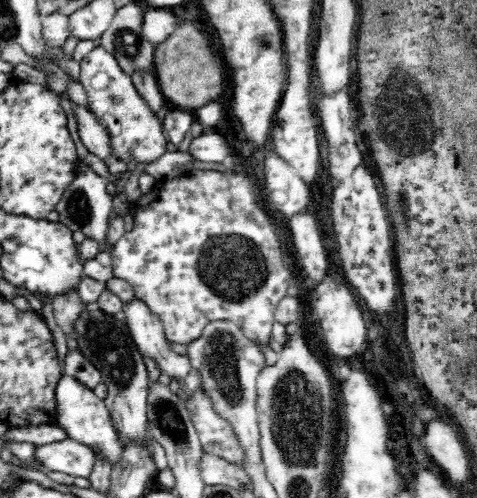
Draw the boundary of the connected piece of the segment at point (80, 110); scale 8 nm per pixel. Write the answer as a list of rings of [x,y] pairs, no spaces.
[[[74,104],[73,114],[76,118],[79,138],[82,144],[105,164],[114,162],[114,155],[110,154],[110,135],[107,134],[106,127],[94,116],[93,111]]]

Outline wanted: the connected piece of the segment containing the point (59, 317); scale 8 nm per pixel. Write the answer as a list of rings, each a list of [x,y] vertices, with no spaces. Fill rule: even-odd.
[[[77,290],[65,292],[64,295],[54,295],[52,306],[54,318],[58,326],[66,334],[68,351],[73,352],[78,348],[73,324],[80,317],[81,310],[83,309],[81,296]]]

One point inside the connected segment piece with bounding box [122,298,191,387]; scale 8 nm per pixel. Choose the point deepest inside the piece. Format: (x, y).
(145, 327)

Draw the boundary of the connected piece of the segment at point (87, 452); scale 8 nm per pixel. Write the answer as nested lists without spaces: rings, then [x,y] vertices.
[[[66,438],[38,446],[34,450],[34,458],[42,463],[45,472],[64,472],[76,478],[89,479],[96,454],[89,446]]]

